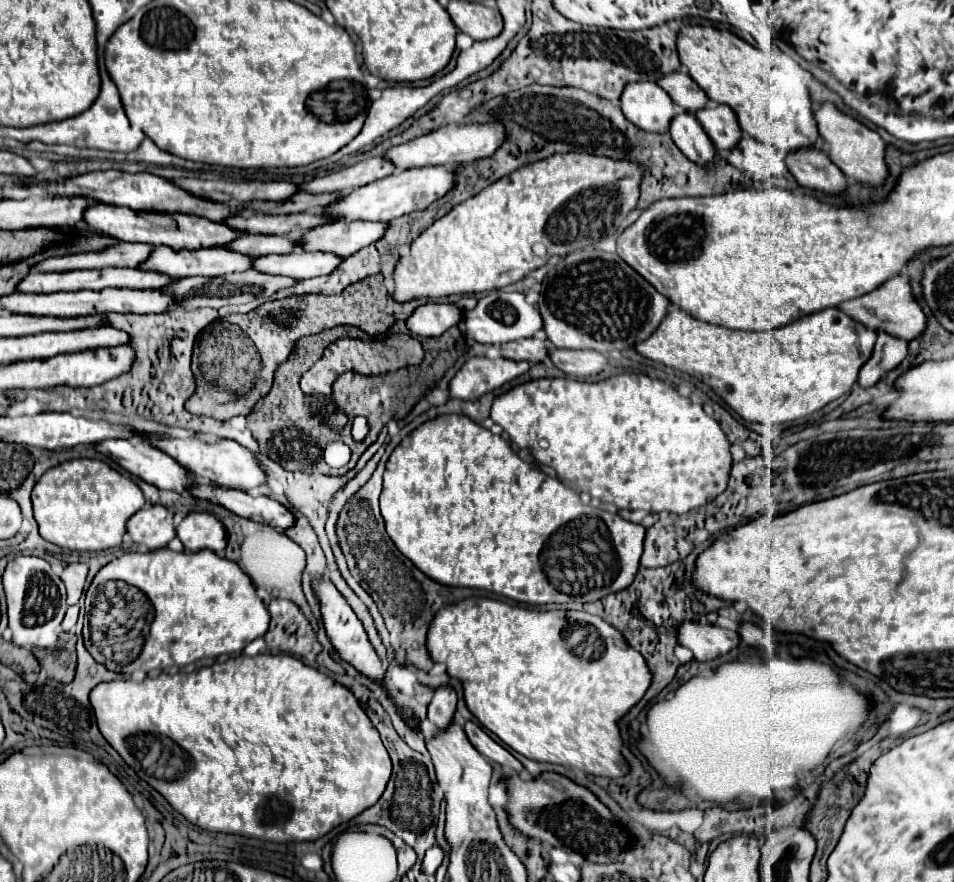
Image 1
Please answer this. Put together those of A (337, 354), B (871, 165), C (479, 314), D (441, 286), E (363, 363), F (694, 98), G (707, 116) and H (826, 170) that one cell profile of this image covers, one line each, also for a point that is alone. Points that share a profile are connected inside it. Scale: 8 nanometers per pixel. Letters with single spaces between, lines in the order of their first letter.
A E
B
C
D
F
G
H

